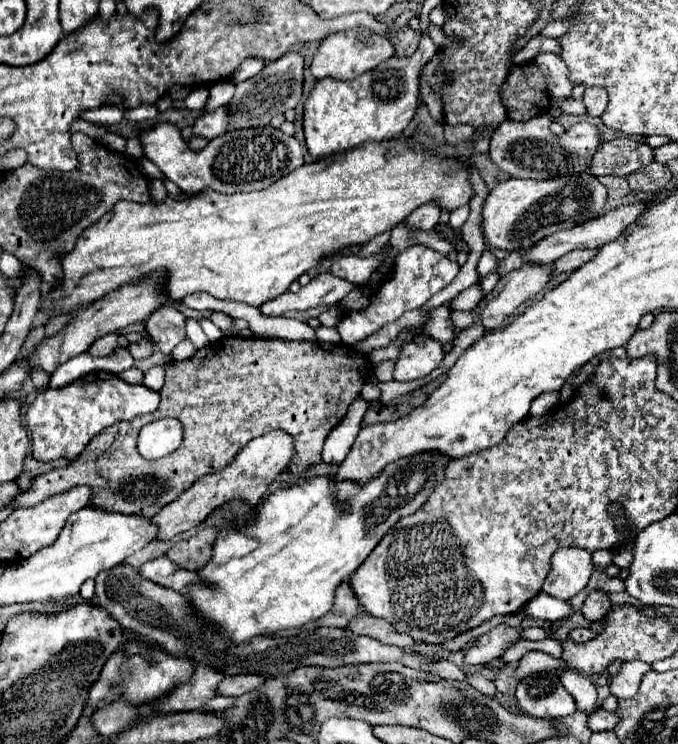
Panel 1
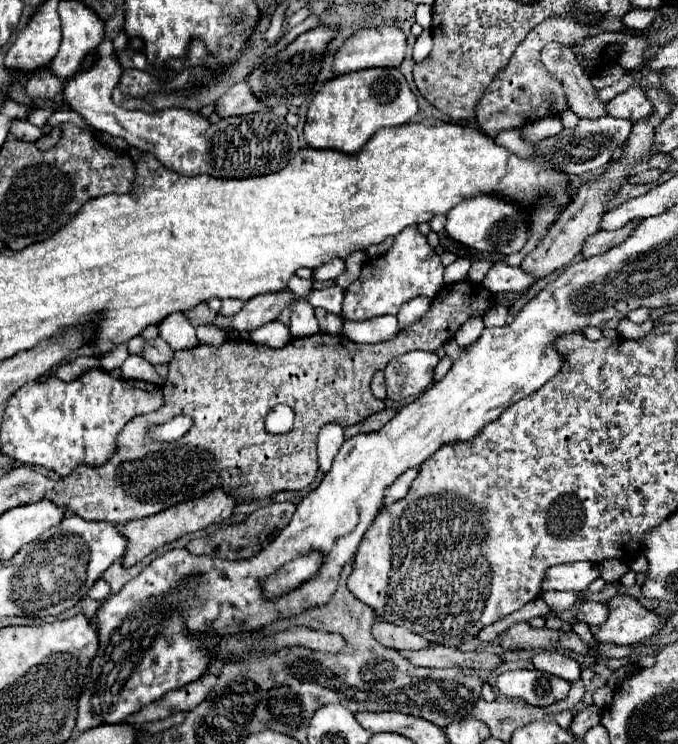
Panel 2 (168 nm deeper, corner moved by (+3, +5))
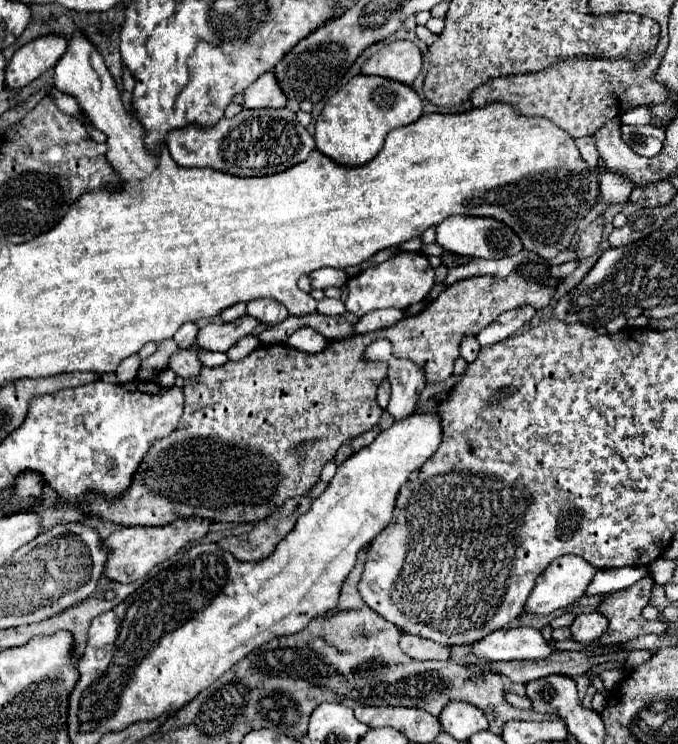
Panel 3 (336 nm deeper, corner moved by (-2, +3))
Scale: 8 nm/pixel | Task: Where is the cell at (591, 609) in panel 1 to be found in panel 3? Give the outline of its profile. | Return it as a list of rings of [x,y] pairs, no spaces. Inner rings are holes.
[[[592,612],[592,614],[578,614],[574,624],[570,626],[572,630],[572,638],[580,640],[580,642],[588,642],[588,640],[598,640],[602,636],[602,632],[606,632],[608,622],[600,616],[600,612]]]

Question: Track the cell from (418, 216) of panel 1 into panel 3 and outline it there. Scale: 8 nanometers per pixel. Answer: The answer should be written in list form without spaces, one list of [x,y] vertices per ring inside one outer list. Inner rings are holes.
[[[400,252],[394,258],[364,270],[362,274],[354,276],[348,282],[350,294],[346,300],[346,310],[356,316],[364,316],[378,308],[406,310],[408,306],[422,302],[428,296],[428,292],[434,288],[434,284],[436,284],[436,274],[428,262],[428,256],[420,252]]]

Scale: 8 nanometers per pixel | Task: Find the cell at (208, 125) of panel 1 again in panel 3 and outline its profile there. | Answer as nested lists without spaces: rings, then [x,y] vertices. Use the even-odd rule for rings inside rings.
[[[266,72],[244,90],[242,108],[284,108],[286,96],[278,88],[274,74]]]

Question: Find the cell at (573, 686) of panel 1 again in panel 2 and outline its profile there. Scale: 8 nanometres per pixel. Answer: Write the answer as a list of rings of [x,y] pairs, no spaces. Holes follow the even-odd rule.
[[[545,650],[545,652],[539,652],[531,658],[535,670],[541,670],[541,672],[547,672],[547,674],[553,674],[553,676],[559,676],[567,682],[573,682],[573,680],[579,680],[581,676],[581,670],[579,670],[579,664],[565,656],[565,654],[559,654],[555,650]]]

